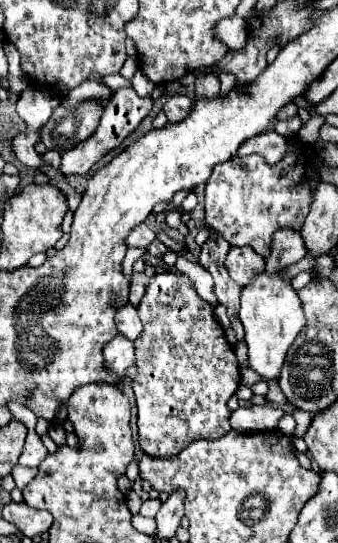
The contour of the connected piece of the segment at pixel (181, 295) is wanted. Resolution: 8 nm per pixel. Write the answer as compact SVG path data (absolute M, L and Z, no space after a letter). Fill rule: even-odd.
M165 271L149 280L137 309L143 323L143 333L135 341L137 375L131 381L131 387L137 401L141 451L151 457L171 457L181 453L189 443L197 439L219 439L229 433L231 411L227 407L227 401L237 391L241 375L237 357L223 337L219 321L213 317L213 307L197 297L197 291L193 289L189 277Z

